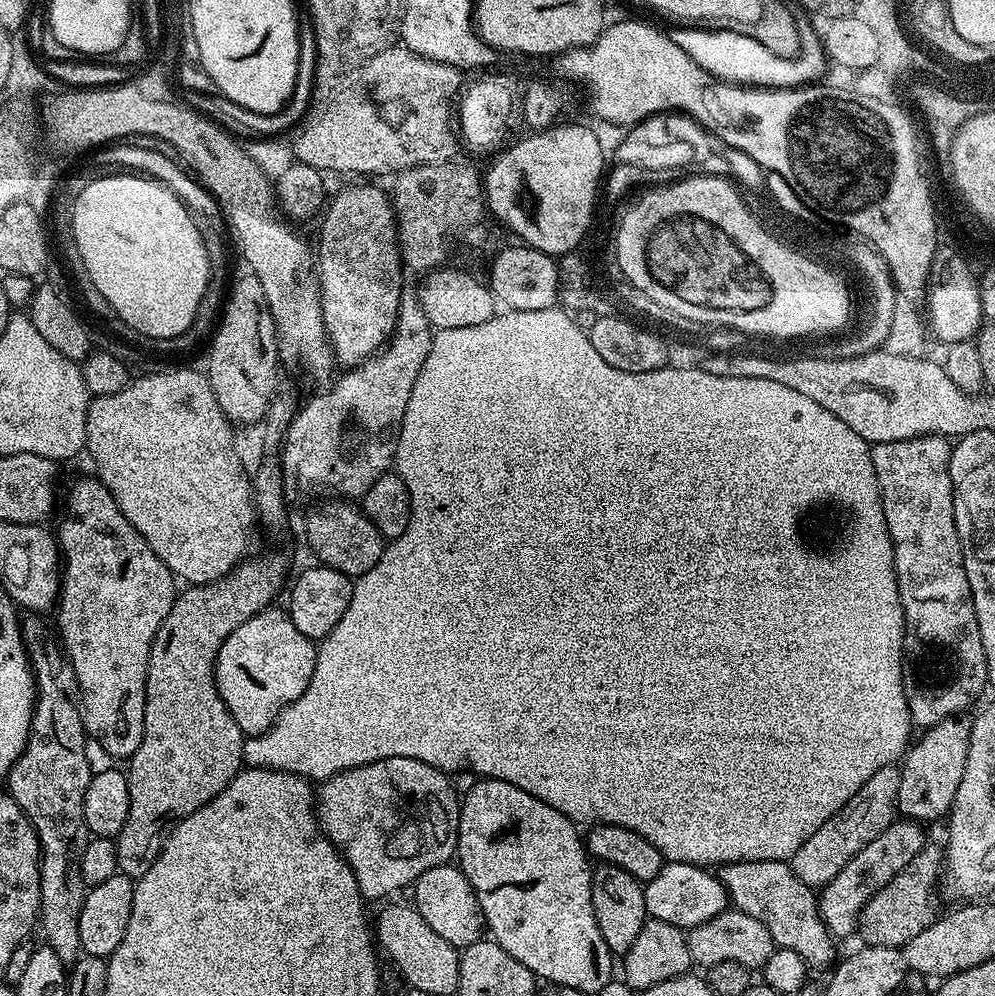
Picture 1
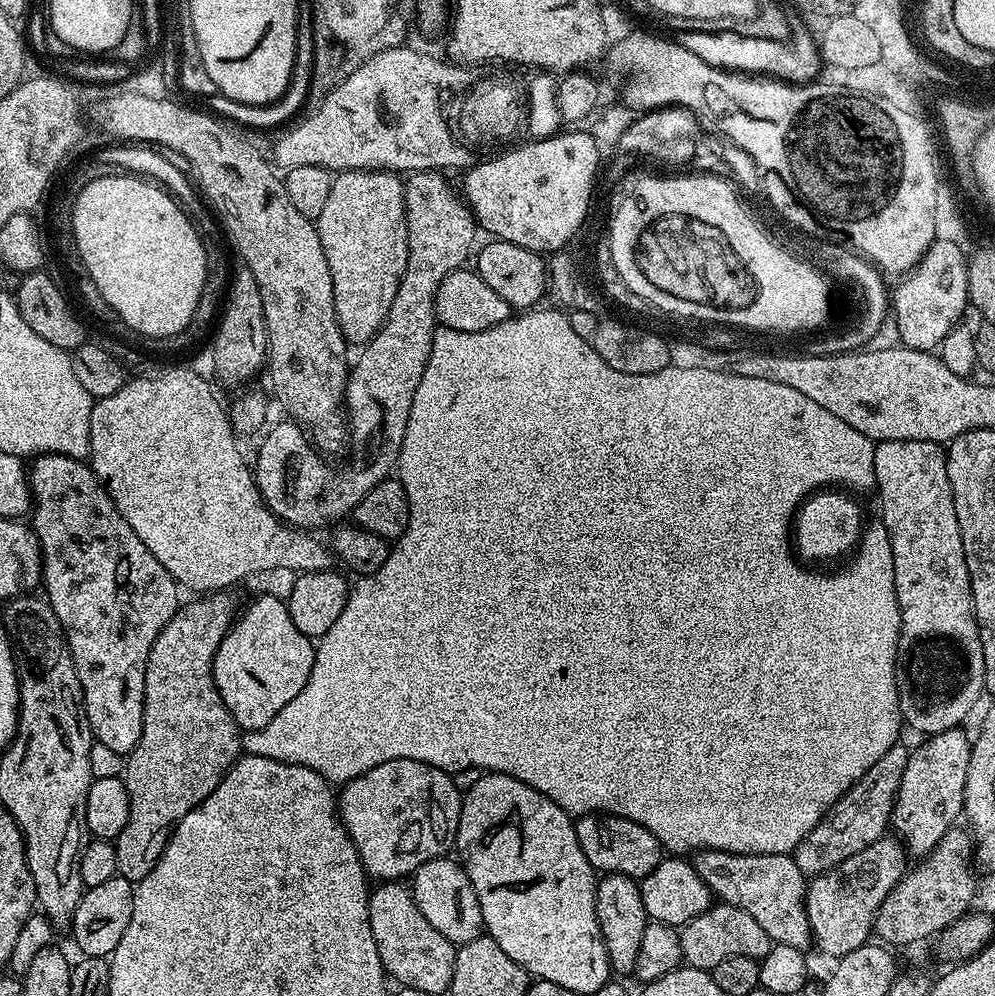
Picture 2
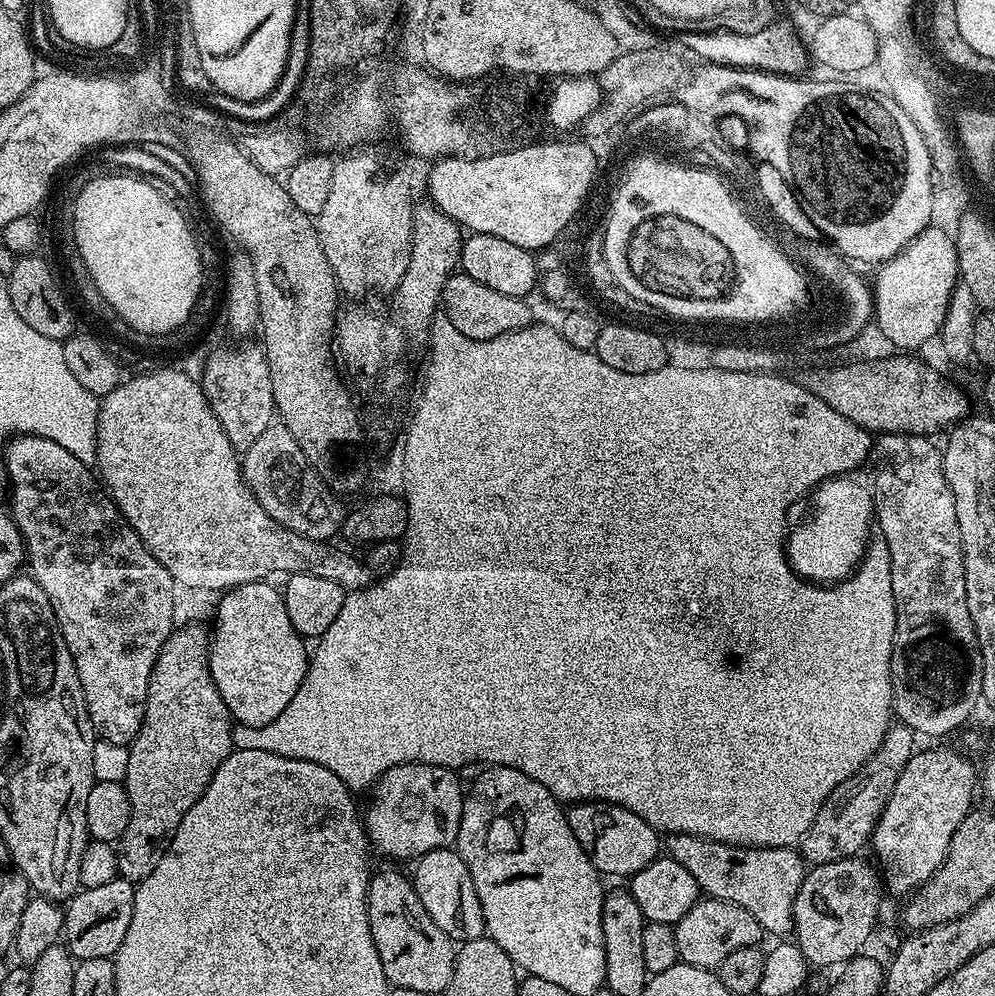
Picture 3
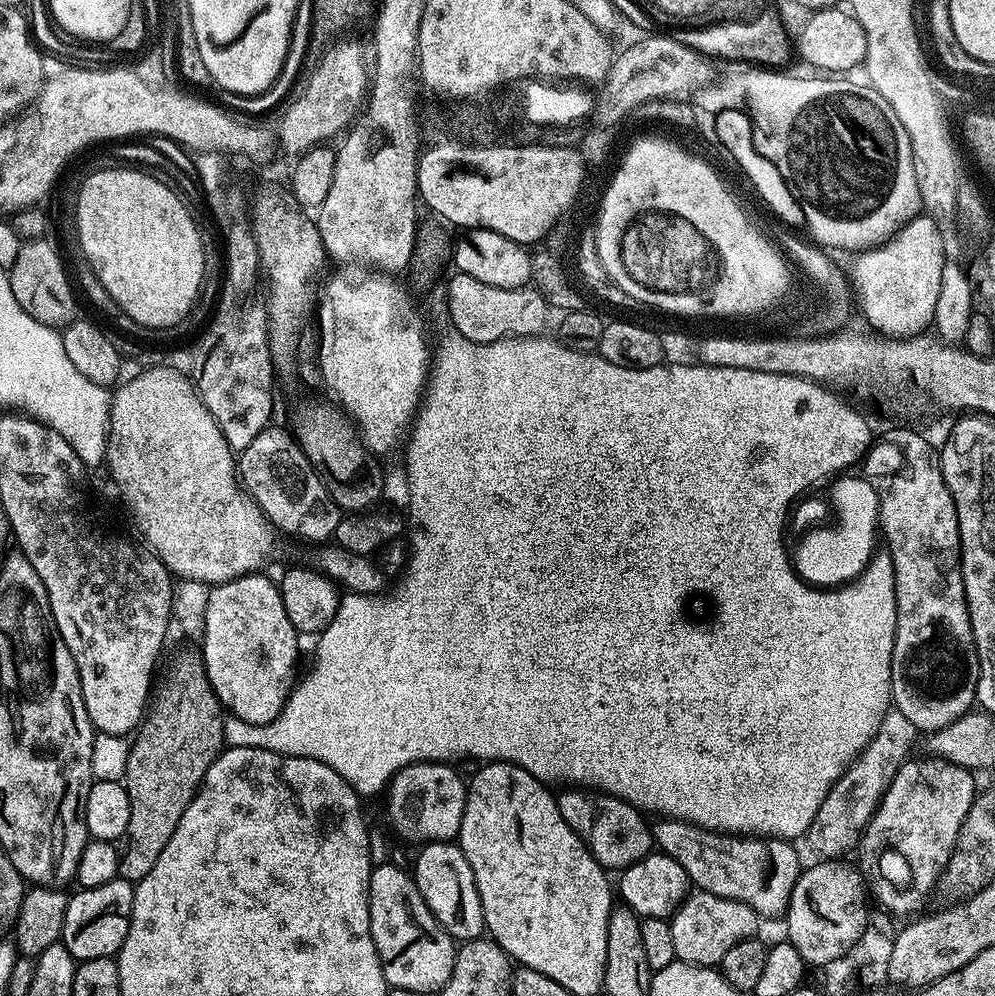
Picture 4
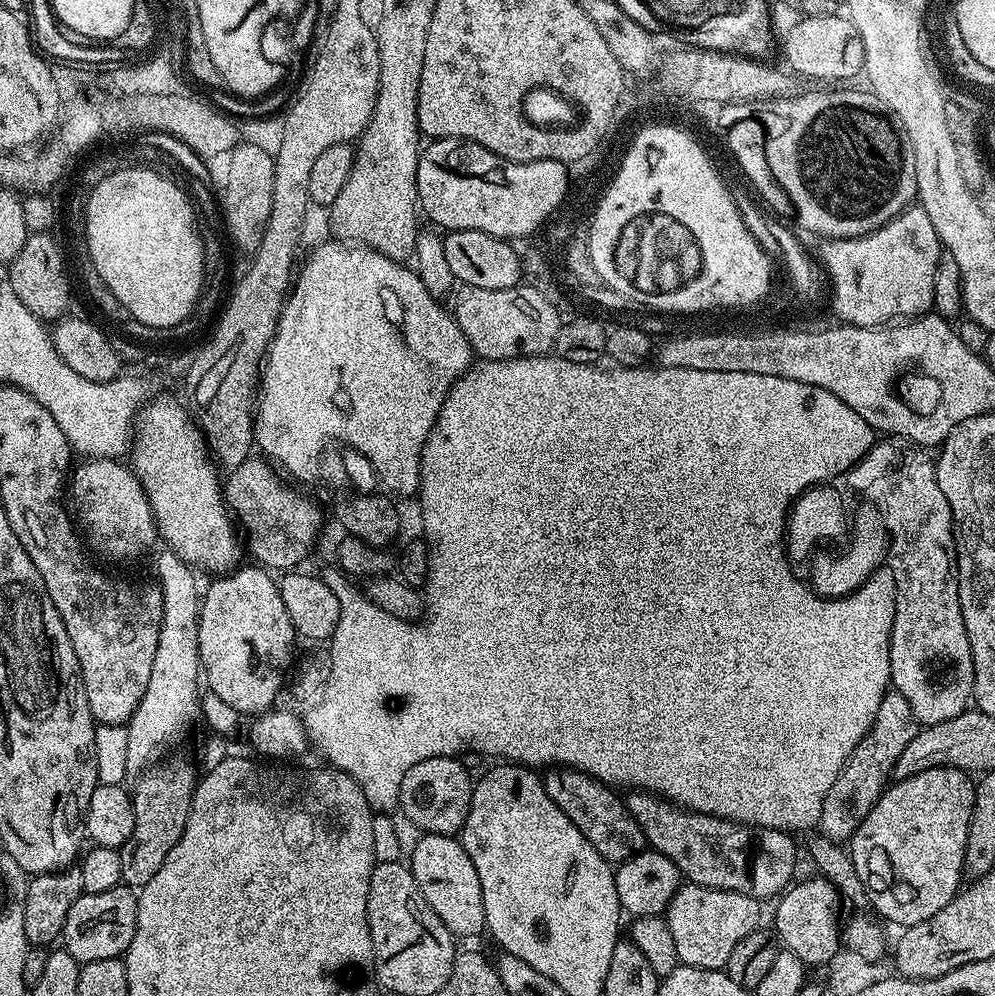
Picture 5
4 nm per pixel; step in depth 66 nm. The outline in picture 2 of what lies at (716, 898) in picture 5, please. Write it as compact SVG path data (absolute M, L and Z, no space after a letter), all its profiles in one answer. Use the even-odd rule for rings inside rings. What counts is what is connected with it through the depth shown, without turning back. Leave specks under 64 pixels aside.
M723 902L713 903L698 918L694 918L690 923L683 925L679 929L680 945L684 955L683 963L689 968L703 968L710 970L718 966L718 962L723 962L726 958L731 958L734 954L746 954L750 958L760 961L768 951L772 949L772 939L738 906L730 906Z

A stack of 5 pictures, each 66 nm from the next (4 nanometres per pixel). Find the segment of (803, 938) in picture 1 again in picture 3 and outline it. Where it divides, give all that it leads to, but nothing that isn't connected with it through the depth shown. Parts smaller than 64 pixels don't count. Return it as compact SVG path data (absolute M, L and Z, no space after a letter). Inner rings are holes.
M674 832L667 837L666 852L674 862L686 866L686 870L694 874L694 882L698 882L705 897L742 906L742 910L754 914L765 933L793 931L792 903L806 871L806 861L795 847L744 848L741 844Z

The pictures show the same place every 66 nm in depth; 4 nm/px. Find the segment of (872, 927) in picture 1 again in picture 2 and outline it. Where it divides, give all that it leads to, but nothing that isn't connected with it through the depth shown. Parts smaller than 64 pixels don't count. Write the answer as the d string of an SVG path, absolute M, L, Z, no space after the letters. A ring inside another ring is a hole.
M960 826L949 828L938 846L934 846L934 850L919 862L913 863L890 890L890 894L886 894L876 911L875 935L880 935L879 939L888 946L916 944L927 936L935 937L969 911L973 907L972 899L976 896L976 876L968 861L968 852L970 856L973 848L974 841L965 829L963 832Z

